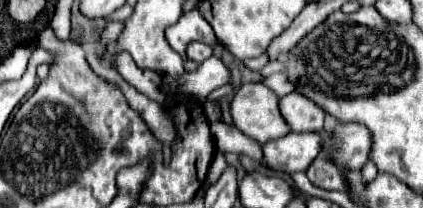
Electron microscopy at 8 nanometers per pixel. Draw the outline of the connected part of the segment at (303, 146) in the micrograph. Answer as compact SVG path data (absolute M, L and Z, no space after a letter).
M289 133L277 141L263 145L265 163L269 165L269 169L281 173L307 171L321 149L323 139L319 133Z

